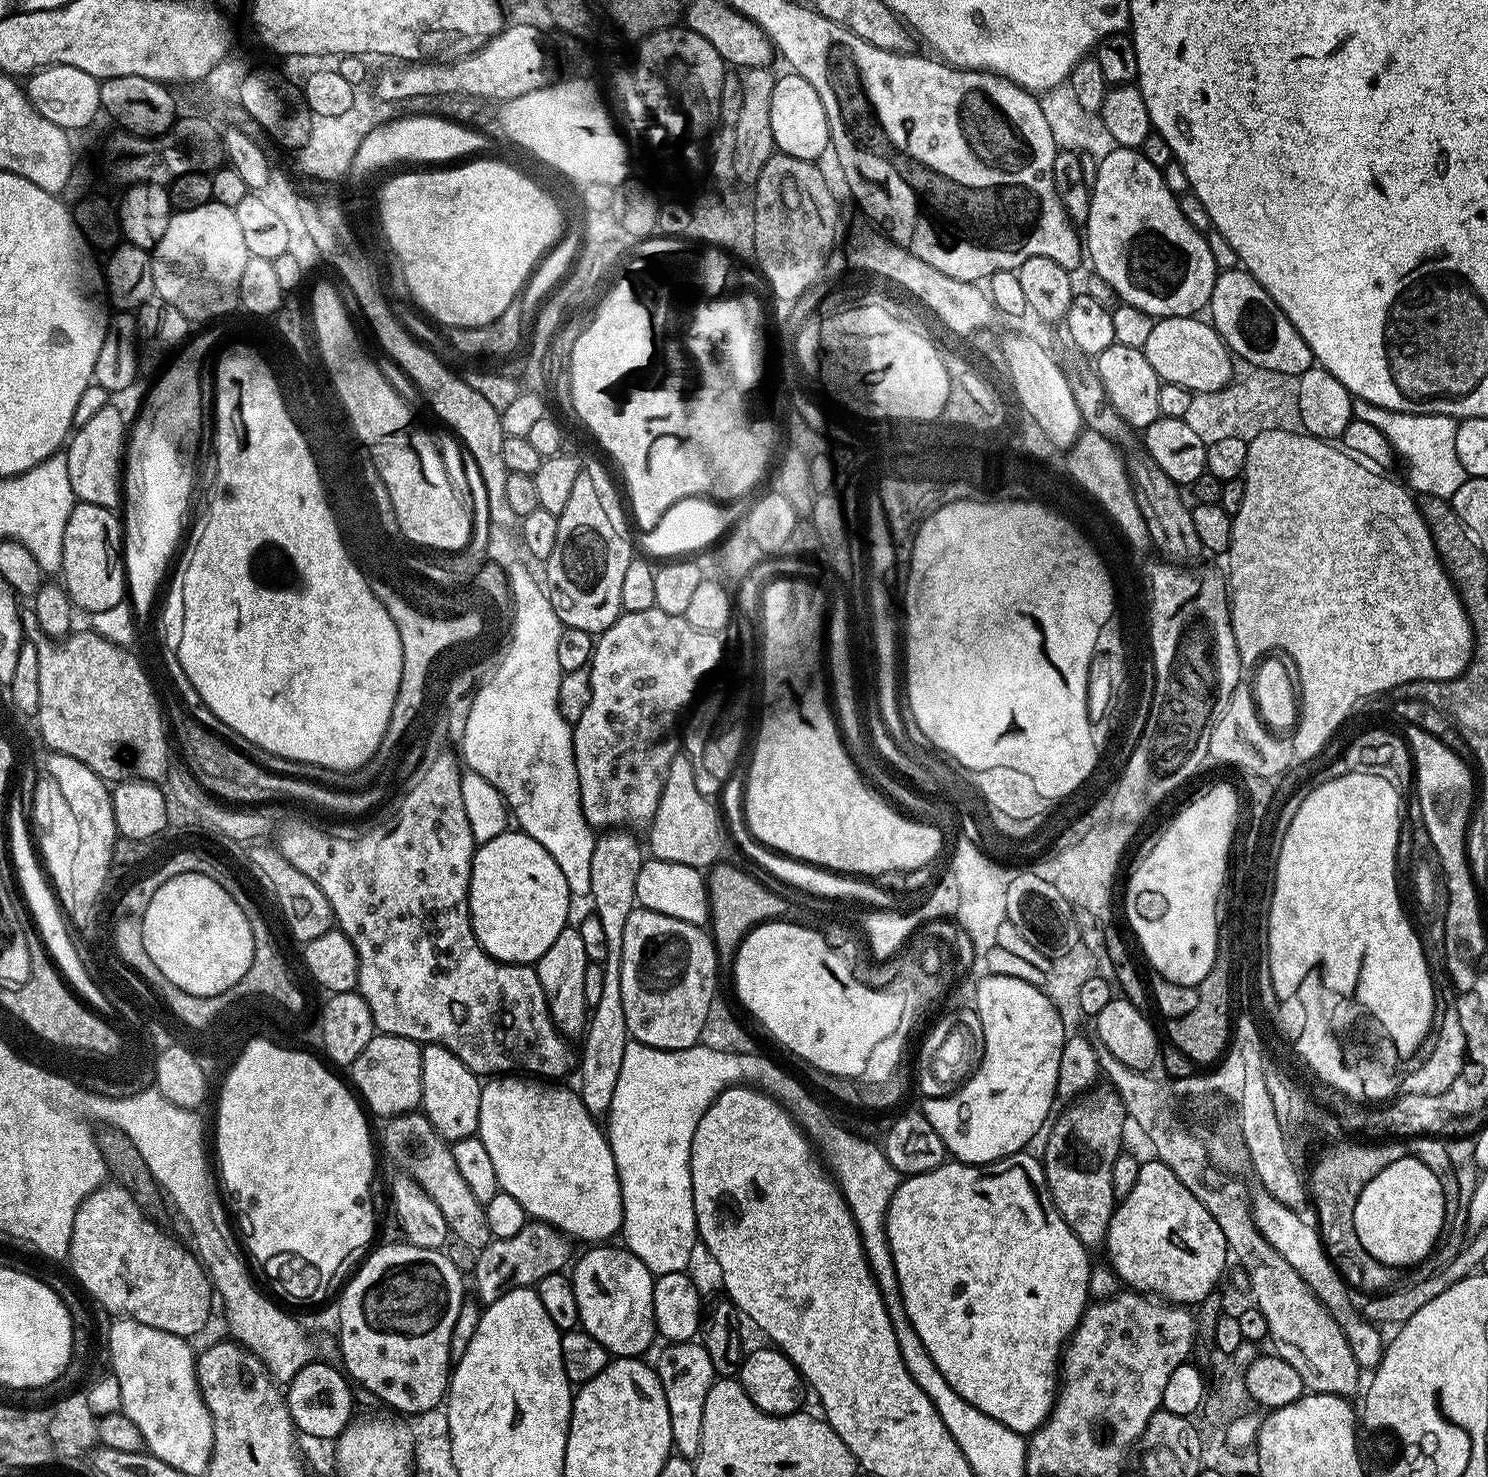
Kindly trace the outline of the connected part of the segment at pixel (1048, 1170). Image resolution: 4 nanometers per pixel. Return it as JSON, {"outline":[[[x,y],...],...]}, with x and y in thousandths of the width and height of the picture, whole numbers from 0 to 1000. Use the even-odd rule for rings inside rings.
{"outline":[[[737,736],[735,741],[729,741],[720,747],[708,761],[706,766],[702,776],[700,787],[704,798],[704,807],[709,818],[712,819],[714,826],[716,827],[722,838],[732,846],[739,846],[745,834],[746,825],[751,813],[749,808],[749,802],[747,800],[749,787],[753,783],[755,778],[754,770],[755,762],[758,761],[758,756],[755,747],[751,740],[747,736]]]}

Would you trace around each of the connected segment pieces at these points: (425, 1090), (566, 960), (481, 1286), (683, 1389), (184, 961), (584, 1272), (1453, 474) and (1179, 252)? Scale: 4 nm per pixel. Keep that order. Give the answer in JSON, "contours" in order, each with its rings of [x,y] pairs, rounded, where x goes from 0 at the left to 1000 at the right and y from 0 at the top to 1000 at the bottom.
{"contours":[[[[286,707],[284,710],[284,752],[298,772],[306,773],[321,768],[323,763],[323,729],[317,726],[300,708]]],[[[382,627],[378,630],[378,632],[375,632],[375,635],[372,635],[370,643],[367,643],[367,646],[364,646],[364,649],[359,653],[362,665],[364,665],[364,670],[367,673],[371,691],[382,703],[389,702],[394,695],[397,681],[394,678],[392,666],[396,652],[389,628]]],[[[362,827],[353,829],[351,833],[348,833],[348,835],[345,835],[345,838],[331,839],[330,842],[322,846],[320,851],[319,879],[327,884],[335,882],[335,879],[343,873],[357,872],[367,865],[367,863],[377,861],[380,858],[378,856],[382,855],[382,842],[383,843],[382,838],[378,834]]],[[[467,907],[456,907],[446,911],[444,919],[440,921],[440,928],[444,934],[445,944],[448,944],[448,955],[450,955],[450,971],[454,982],[456,985],[466,987],[472,979],[472,955],[474,953],[474,944],[477,944],[477,938],[482,934],[480,922],[477,922],[477,917],[474,917],[472,909]]],[[[136,591],[120,592],[106,601],[95,619],[95,635],[103,654],[106,654],[106,657],[109,657],[109,659],[112,659],[112,662],[120,668],[120,670],[125,670],[125,673],[131,674],[156,672],[171,651],[171,632],[163,613],[160,613],[160,611],[152,605],[150,599],[137,594]]],[[[398,844],[392,848],[390,851],[386,853],[384,856],[384,861],[383,861],[383,866],[386,871],[386,879],[388,881],[388,890],[390,890],[389,898],[392,901],[396,902],[400,907],[405,909],[405,911],[408,914],[412,919],[414,919],[430,919],[433,917],[433,915],[438,910],[438,907],[442,907],[442,903],[441,900],[441,896],[440,895],[440,863],[435,857],[433,857],[430,852],[425,848],[422,847],[421,844],[416,844],[417,845],[409,845],[411,844]]],[[[911,270],[909,282],[928,291],[935,300],[936,307],[944,311],[947,330],[954,335],[969,336],[974,339],[987,324],[985,316],[980,311],[979,284],[972,281],[950,281],[948,279],[934,278],[917,271]]],[[[752,99],[747,101],[748,103],[745,103],[741,106],[739,106],[737,112],[737,122],[733,126],[734,133],[733,134],[733,145],[730,150],[731,154],[731,160],[730,157],[730,173],[734,175],[733,183],[743,190],[751,198],[752,202],[755,205],[759,207],[765,207],[765,210],[770,210],[770,213],[782,215],[783,214],[804,214],[804,213],[813,208],[815,205],[815,197],[817,193],[819,182],[813,171],[813,167],[810,162],[810,158],[806,157],[802,153],[800,153],[800,150],[797,150],[797,145],[794,145],[792,133],[784,127],[782,123],[782,116],[776,114],[773,110],[770,110],[768,102],[763,100],[753,100]]]]}

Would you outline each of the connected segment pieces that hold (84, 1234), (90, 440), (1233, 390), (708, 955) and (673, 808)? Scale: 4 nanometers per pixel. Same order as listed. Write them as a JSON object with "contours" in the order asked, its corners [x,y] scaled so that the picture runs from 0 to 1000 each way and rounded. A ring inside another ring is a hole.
{"contours":[[[[73,800],[64,804],[52,817],[45,855],[48,856],[50,869],[57,875],[59,874],[71,888],[76,888],[76,892],[86,892],[126,906],[138,897],[139,890],[144,885],[144,873],[134,852],[114,838],[112,833],[108,832],[97,823],[95,819],[93,819],[85,805],[77,800]]],[[[77,275],[66,278],[63,283],[48,293],[44,301],[47,329],[52,339],[76,345],[82,341],[82,312],[85,309],[83,282]]],[[[841,248],[831,251],[823,263],[818,265],[803,266],[800,272],[800,278],[797,278],[796,285],[808,297],[810,302],[819,299],[819,297],[835,297],[839,299],[851,291],[864,291],[870,292],[874,290],[874,278],[872,278],[872,261],[872,255],[867,253],[859,253],[859,251],[848,251]]],[[[427,614],[421,622],[421,630],[418,630],[418,684],[421,684],[421,695],[423,702],[427,706],[438,710],[458,711],[470,704],[472,695],[474,695],[474,687],[477,687],[478,678],[482,676],[481,640],[472,628],[442,619],[436,615]]],[[[455,510],[450,516],[442,548],[440,548],[440,554],[434,561],[435,571],[438,573],[438,579],[442,582],[456,584],[458,586],[471,589],[482,584],[485,582],[484,552],[477,542],[469,535],[464,513],[462,510]]]]}

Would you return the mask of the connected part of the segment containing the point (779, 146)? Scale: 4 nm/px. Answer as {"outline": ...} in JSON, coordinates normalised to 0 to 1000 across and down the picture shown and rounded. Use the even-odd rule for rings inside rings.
{"outline":[[[534,50],[529,51],[522,51],[520,64],[517,66],[517,88],[520,88],[522,103],[537,108],[550,109],[552,108],[550,106],[554,102],[556,104],[558,100],[555,74],[552,72],[552,66],[550,66],[550,61],[547,61],[547,58],[542,56],[542,53]]]}

